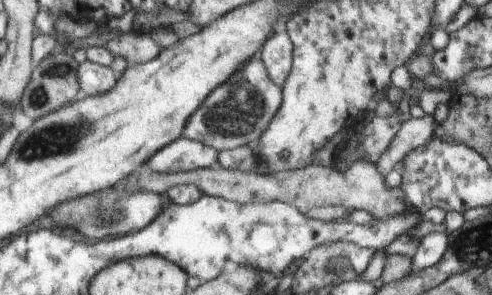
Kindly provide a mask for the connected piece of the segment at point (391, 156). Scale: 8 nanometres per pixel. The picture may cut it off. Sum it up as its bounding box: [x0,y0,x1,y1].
[376,115,437,177]

